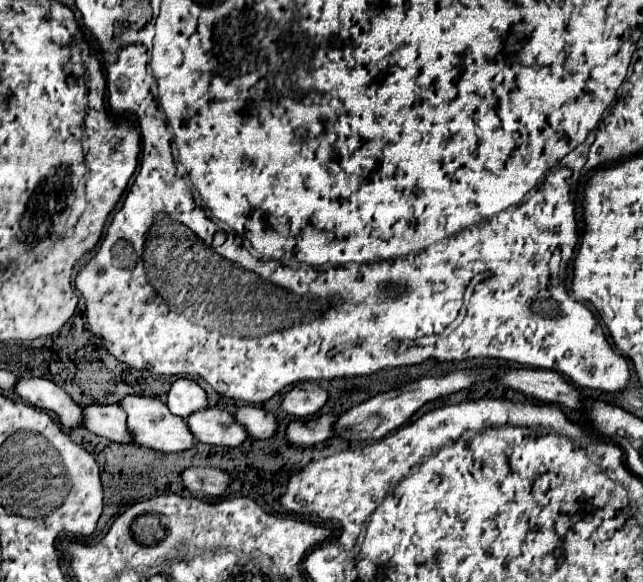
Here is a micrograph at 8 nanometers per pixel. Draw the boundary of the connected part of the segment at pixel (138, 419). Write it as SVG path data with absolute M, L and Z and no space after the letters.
M126 395L118 403L126 415L128 415L128 429L132 435L132 441L156 451L172 453L172 451L184 451L190 449L194 443L194 435L190 433L186 421L178 415L172 415L168 405L154 397L142 397L142 395Z

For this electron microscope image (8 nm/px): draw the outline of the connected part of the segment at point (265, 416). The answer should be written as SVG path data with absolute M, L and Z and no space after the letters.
M242 405L236 409L234 419L248 429L248 435L254 439L268 439L276 431L276 419L270 411L264 411L256 405Z

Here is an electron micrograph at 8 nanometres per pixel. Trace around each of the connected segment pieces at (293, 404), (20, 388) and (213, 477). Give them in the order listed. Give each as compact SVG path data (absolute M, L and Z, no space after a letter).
M306 381L292 387L284 395L282 409L296 417L308 417L308 415L314 415L326 403L326 399L328 399L328 393L324 389Z
M18 379L14 391L30 405L44 411L54 411L66 427L78 427L82 423L82 409L48 379Z
M188 467L180 473L182 485L192 495L206 495L206 497L220 497L230 483L230 475L220 469L208 467Z

